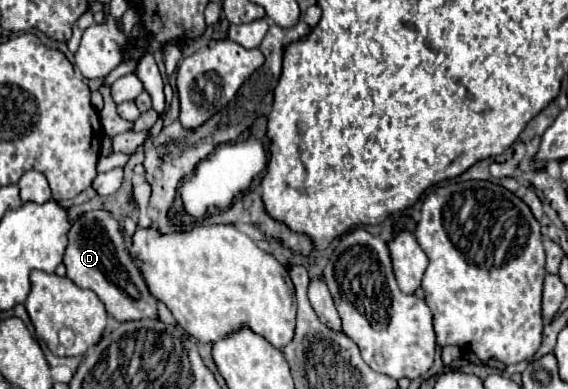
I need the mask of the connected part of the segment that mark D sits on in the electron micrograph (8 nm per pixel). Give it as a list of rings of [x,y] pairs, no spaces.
[[[91,211],[73,221],[69,229],[69,245],[63,257],[67,277],[81,289],[91,289],[107,313],[117,321],[139,321],[157,319],[157,301],[151,297],[139,269],[127,253],[121,223],[107,211]]]

